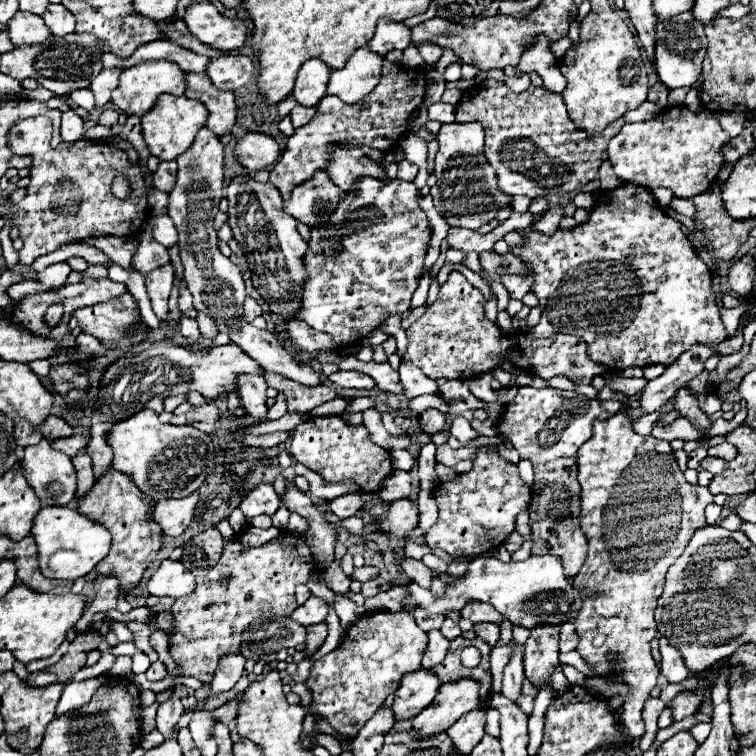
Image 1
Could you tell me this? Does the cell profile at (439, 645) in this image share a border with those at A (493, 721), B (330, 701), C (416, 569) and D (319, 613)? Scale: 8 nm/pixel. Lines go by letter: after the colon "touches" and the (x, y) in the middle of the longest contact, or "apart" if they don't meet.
A: apart
B: touches (425, 649)
C: apart
D: apart

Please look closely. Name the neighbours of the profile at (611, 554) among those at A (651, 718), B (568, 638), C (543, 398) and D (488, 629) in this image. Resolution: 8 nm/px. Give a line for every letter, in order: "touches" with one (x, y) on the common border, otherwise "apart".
A: touches (643, 719)
B: touches (577, 634)
C: touches (592, 432)
D: apart

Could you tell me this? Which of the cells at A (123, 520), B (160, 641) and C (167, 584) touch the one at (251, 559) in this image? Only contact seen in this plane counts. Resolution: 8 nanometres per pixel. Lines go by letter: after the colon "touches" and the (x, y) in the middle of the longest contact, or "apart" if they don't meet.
A: apart
B: touches (173, 658)
C: touches (191, 593)

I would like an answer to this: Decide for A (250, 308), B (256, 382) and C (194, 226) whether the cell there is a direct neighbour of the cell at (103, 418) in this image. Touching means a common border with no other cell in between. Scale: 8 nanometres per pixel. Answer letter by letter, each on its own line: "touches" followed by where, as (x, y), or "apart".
A: apart
B: touches (246, 374)
C: touches (249, 355)

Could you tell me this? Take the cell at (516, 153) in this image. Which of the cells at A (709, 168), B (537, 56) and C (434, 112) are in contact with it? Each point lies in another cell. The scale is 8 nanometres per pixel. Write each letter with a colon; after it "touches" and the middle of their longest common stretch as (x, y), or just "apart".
A: touches (606, 150)
B: touches (550, 90)
C: touches (454, 113)

